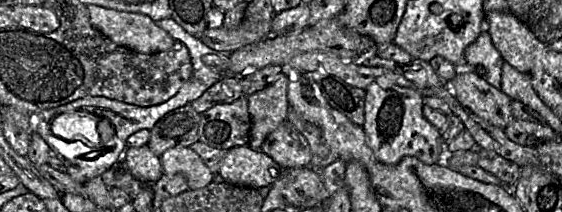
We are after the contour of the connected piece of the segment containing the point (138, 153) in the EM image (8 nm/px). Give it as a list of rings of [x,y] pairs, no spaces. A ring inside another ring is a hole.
[[[148,144],[141,147],[127,147],[123,155],[125,169],[142,184],[152,185],[163,175],[163,167],[160,157],[156,156]]]

